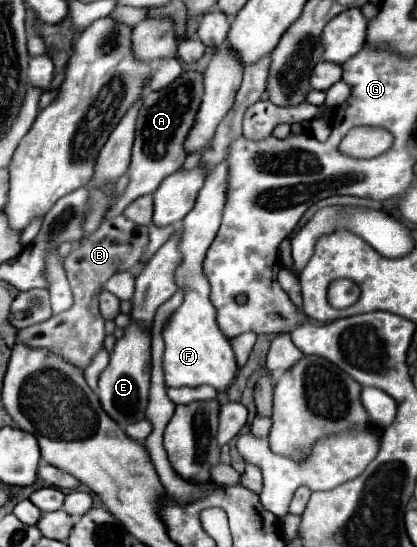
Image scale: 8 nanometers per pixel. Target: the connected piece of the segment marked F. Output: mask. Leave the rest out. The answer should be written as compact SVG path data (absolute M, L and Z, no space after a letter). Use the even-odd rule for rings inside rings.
M221 162L205 180L203 188L199 190L197 202L193 210L183 218L183 238L181 238L181 254L183 262L177 268L177 286L185 290L185 300L179 306L179 310L171 316L171 322L163 330L165 340L165 356L163 356L163 372L165 372L165 384L171 388L197 388L197 386L213 386L217 392L227 392L233 384L233 378L239 370L233 348L229 340L223 336L217 324L217 310L213 308L209 300L211 286L207 278L203 276L203 258L207 248L211 246L219 226L221 226L221 214L227 202L227 164Z

